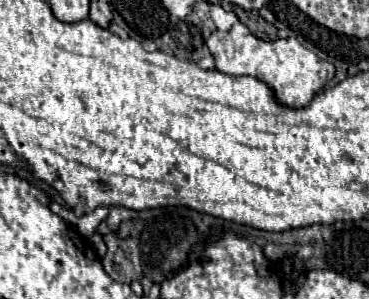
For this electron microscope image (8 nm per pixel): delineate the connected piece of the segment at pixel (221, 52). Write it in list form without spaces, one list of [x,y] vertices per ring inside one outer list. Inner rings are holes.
[[[237,21],[229,31],[213,31],[207,39],[207,47],[215,59],[215,69],[227,75],[249,75],[263,81],[275,95],[277,103],[301,109],[307,107],[309,101],[333,79],[335,67],[323,59],[319,59],[313,51],[303,47],[297,39],[277,39],[263,41],[251,35],[249,27]]]

